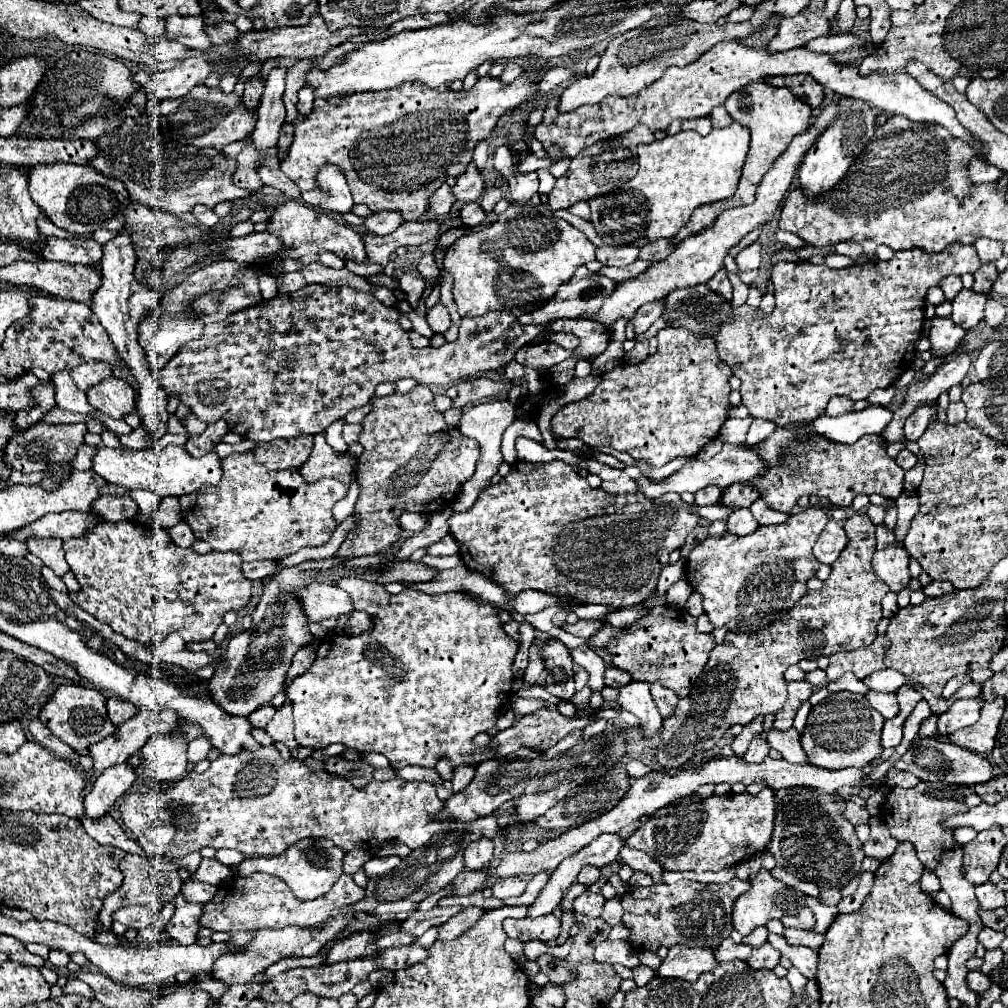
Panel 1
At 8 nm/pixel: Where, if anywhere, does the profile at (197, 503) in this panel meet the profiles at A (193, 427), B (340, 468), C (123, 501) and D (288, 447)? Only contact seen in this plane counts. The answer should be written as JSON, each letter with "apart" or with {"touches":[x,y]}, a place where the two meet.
{"A":"apart","B":{"touches":[314,481]},"C":"apart","D":{"touches":[271,469]}}

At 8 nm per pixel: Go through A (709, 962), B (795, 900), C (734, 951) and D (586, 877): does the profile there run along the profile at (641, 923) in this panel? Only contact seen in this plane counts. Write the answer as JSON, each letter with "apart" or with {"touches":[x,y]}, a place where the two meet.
{"A":{"touches":[692,947]},"B":{"touches":[734,902]},"C":{"touches":[720,942]},"D":"apart"}

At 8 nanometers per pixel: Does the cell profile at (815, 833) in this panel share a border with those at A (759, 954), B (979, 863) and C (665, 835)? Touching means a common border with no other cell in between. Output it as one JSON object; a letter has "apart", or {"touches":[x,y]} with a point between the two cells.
{"A":"apart","B":"apart","C":{"touches":[773,827]}}

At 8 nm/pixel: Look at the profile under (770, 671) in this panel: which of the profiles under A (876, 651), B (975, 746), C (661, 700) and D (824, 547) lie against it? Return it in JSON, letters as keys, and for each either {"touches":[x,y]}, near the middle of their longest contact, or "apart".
{"A":{"touches":[859,648]},"B":"apart","C":{"touches":[673,709]},"D":{"touches":[845,545]}}

